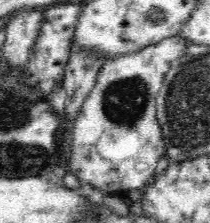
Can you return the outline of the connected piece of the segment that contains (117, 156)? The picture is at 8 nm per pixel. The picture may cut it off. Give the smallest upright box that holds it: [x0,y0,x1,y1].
[66,35,188,195]

